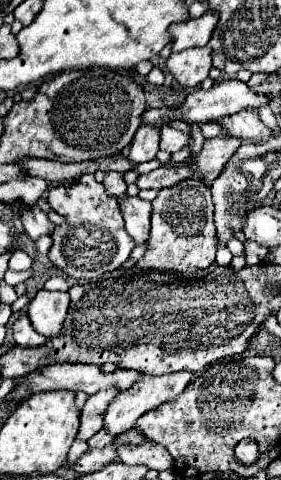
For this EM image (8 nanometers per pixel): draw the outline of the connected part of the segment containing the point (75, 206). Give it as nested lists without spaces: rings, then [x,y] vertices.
[[[82,175],[78,185],[58,185],[48,193],[48,203],[60,215],[68,217],[68,225],[74,227],[78,221],[78,237],[74,245],[64,247],[64,263],[56,263],[66,275],[74,279],[96,281],[104,273],[118,269],[130,255],[134,241],[124,229],[124,219],[118,209],[118,199],[106,195],[104,185],[94,179],[94,175]]]

